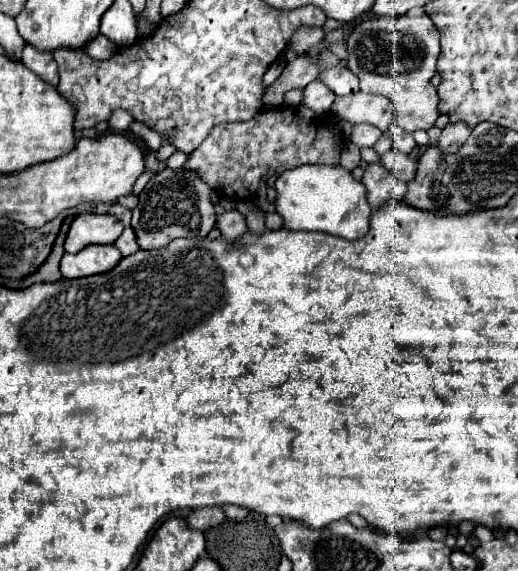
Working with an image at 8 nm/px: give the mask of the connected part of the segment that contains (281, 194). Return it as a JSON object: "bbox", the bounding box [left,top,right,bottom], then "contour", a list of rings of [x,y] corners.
{"bbox":[275,164,373,240],"contour":[[[315,164],[297,166],[293,170],[283,172],[277,178],[275,188],[277,188],[275,206],[277,206],[277,212],[283,216],[285,226],[289,230],[319,230],[319,232],[327,232],[345,240],[359,240],[361,236],[369,232],[369,218],[373,210],[367,204],[365,188],[343,166],[315,166]]]}

